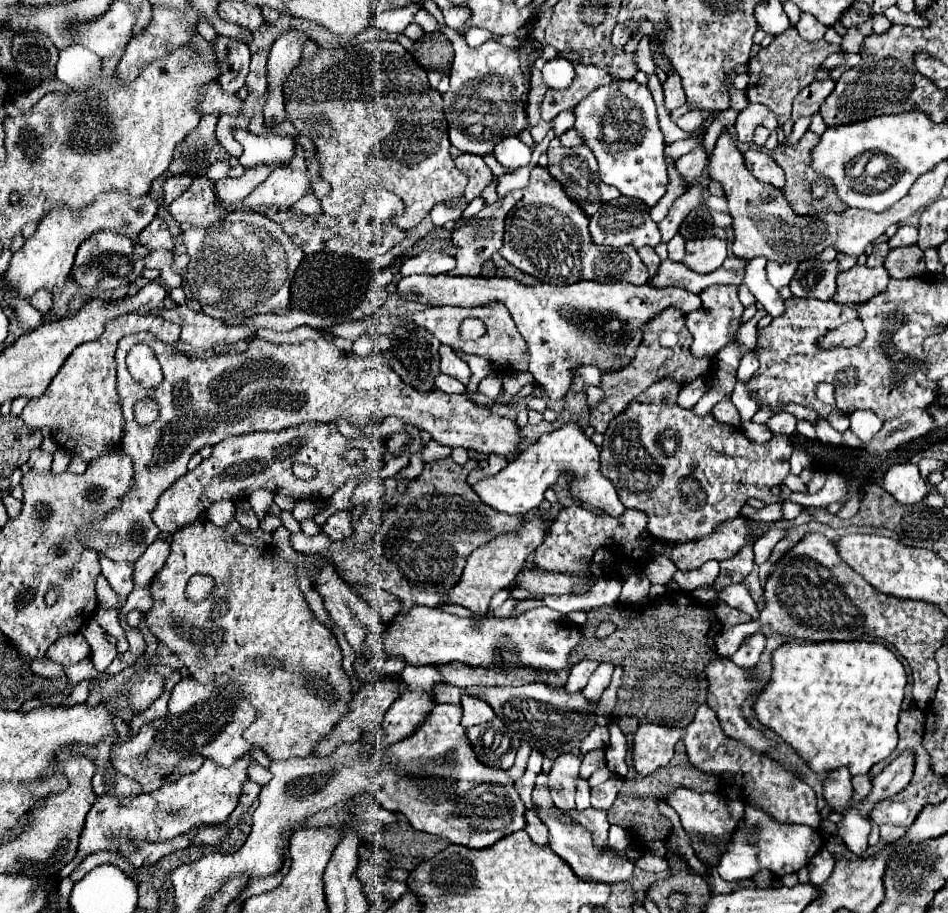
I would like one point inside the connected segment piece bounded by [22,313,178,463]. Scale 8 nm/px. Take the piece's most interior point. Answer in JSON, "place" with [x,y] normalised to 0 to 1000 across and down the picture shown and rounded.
{"place":[85,445]}

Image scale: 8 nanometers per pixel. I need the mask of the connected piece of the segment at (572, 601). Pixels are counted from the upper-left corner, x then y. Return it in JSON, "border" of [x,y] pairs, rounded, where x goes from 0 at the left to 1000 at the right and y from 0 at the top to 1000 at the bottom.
{"border":[[[631,634],[622,647],[614,652],[584,652],[584,654],[574,654],[572,660],[593,674],[601,669],[622,669],[635,663],[648,663],[652,658],[656,639],[652,634]]]}

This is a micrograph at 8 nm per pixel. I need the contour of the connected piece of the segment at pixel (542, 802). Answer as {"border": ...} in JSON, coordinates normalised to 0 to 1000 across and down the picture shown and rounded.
{"border":[[[565,860],[565,862],[563,862],[563,869],[561,869],[561,877],[563,877],[565,884],[580,884],[580,882],[582,882],[580,866],[578,866],[576,862]]]}

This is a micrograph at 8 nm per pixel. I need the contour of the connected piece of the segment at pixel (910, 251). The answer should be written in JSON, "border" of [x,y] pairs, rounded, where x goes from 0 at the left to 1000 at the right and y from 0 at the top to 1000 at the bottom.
{"border":[[[968,268],[939,273],[937,281],[932,284],[932,292],[935,292],[935,297],[939,299],[941,306],[968,303],[968,301],[977,299],[975,275]]]}

